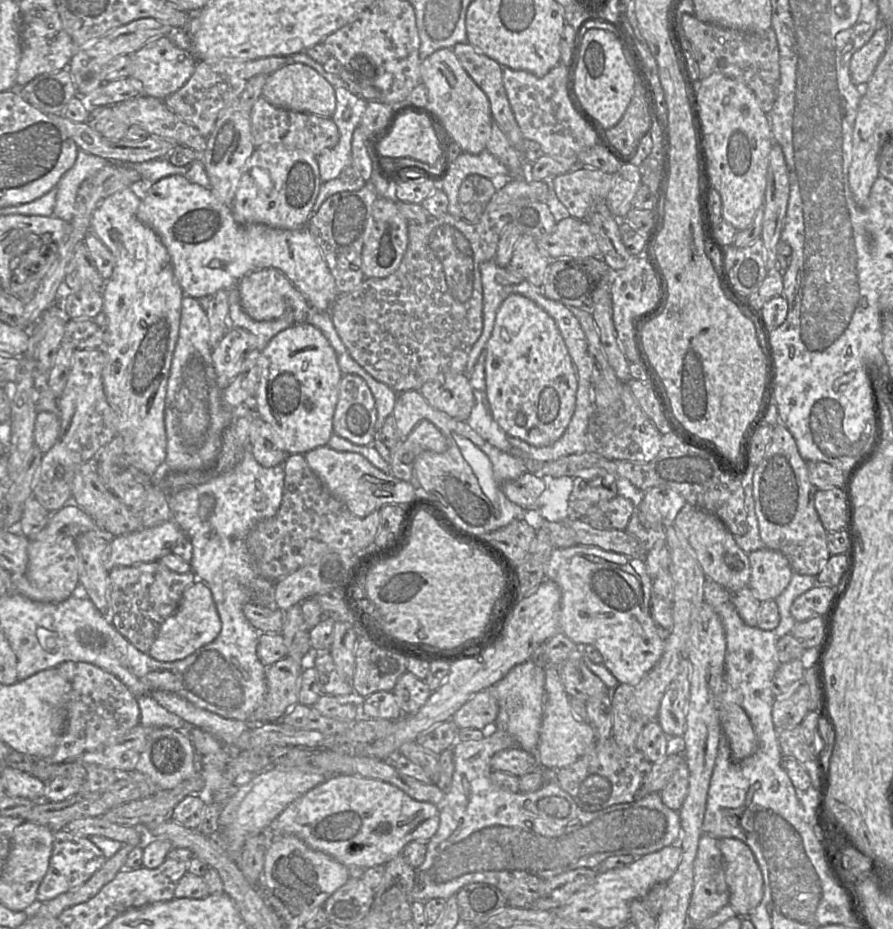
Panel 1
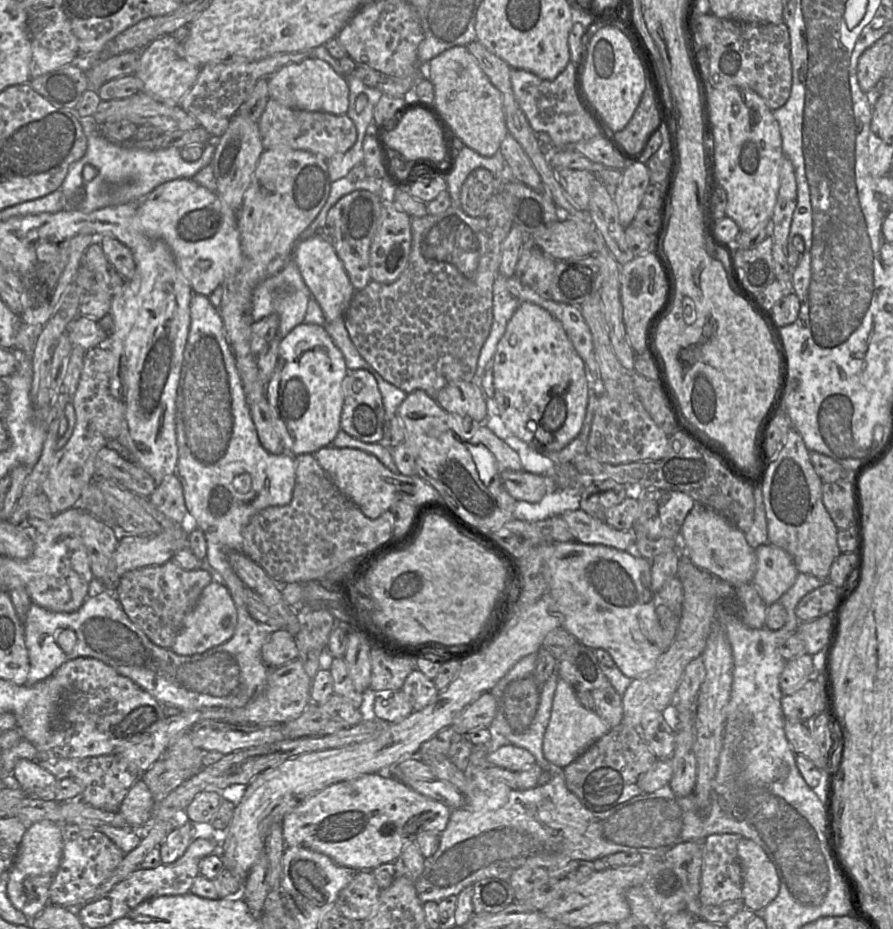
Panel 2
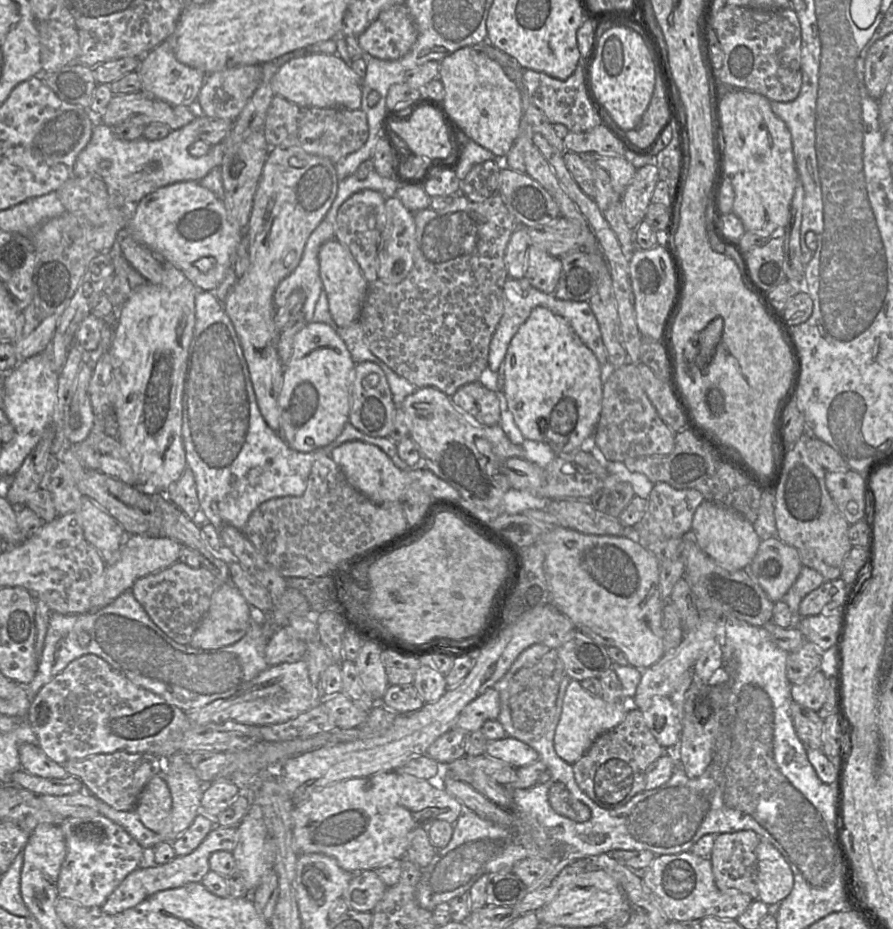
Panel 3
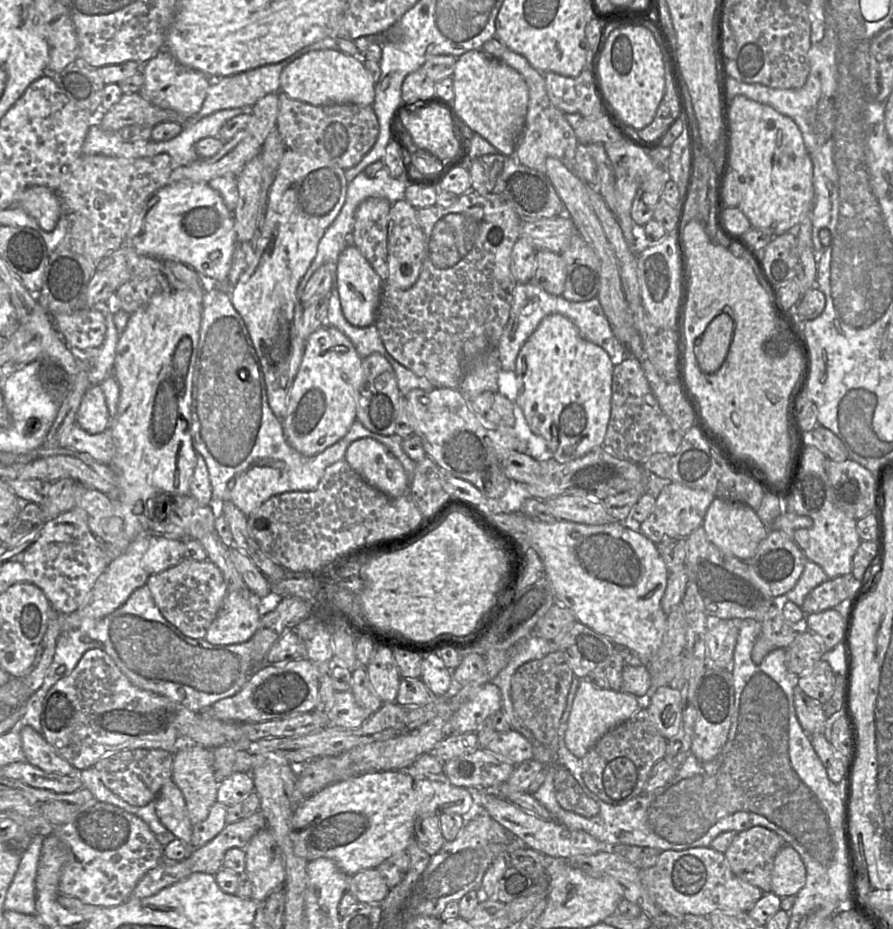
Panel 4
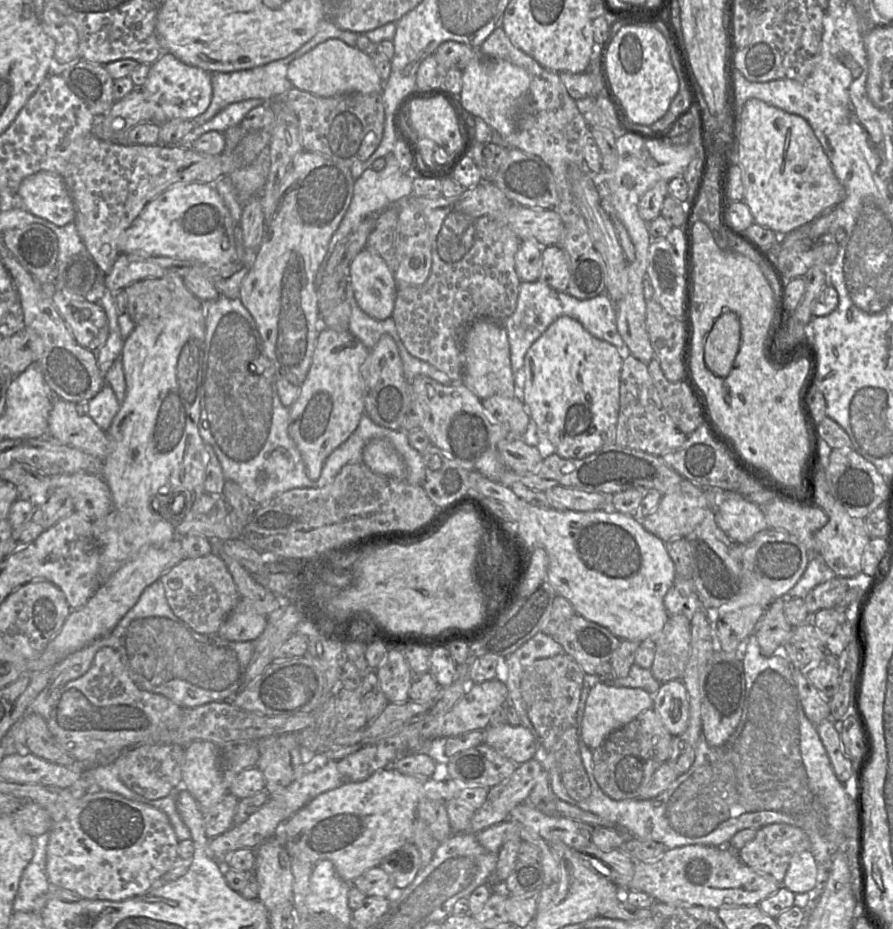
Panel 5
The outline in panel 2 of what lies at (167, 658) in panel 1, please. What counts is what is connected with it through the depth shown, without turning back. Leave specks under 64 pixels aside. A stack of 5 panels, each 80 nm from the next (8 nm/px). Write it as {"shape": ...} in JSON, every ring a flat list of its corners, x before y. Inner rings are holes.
{"shape":[[213,581,203,589,195,607,185,617,170,649,178,655,187,656,223,644,233,636,237,619,237,610,230,591,224,584]]}

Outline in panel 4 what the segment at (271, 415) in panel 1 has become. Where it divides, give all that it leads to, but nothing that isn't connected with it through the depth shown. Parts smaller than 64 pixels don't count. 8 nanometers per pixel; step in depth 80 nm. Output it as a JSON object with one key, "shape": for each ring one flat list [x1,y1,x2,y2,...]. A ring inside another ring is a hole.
{"shape":[[327,323,306,339,303,359,293,381,282,425,288,443,304,456,314,456,335,444,356,420,363,359,353,343]]}

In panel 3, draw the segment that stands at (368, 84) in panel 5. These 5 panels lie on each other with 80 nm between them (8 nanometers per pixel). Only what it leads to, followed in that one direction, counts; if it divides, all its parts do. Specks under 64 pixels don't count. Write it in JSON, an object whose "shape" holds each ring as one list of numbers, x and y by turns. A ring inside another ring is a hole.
{"shape":[[316,53,292,59,278,70,269,84,275,96,301,107,356,110,362,103,361,77,337,54]]}

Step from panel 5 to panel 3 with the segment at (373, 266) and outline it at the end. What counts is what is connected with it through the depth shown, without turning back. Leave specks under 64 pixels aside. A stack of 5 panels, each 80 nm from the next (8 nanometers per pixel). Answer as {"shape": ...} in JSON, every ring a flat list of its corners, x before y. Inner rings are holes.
{"shape":[[332,239,323,244,318,253,319,274,331,316,336,326,345,327,358,322,369,283,347,248]]}

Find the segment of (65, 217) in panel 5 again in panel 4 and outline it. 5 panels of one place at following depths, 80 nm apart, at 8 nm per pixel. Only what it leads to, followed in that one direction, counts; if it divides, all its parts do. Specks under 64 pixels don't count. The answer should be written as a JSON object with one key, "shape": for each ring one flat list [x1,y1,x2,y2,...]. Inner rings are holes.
{"shape":[[30,186,10,207,22,207,36,219,43,231,54,230,61,216,61,202,57,194,46,186]]}

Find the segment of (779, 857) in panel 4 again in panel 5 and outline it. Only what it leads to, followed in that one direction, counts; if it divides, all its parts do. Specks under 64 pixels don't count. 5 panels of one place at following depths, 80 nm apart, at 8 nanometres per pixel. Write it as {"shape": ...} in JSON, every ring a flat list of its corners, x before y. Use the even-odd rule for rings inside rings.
{"shape":[[804,851,793,856,781,883,795,894,808,893,816,887,818,866,813,854]]}

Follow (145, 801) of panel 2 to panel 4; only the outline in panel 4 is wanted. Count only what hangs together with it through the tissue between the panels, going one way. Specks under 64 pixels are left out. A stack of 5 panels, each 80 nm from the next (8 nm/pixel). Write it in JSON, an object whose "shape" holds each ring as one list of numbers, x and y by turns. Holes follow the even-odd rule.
{"shape":[[172,780,167,781,155,799,155,811,162,825,190,844,193,825,189,819,185,799]]}

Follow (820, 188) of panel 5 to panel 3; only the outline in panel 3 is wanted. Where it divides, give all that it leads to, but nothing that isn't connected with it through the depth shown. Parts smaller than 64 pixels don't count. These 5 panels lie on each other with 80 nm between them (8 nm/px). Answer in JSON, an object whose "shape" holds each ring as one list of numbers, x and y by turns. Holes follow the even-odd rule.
{"shape":[[749,90,719,93,717,113,724,144,724,178,731,181,735,193,732,213,742,221,746,231,785,232,791,223,791,202,796,189,796,179,799,179,790,131,772,111,770,101,763,95]]}

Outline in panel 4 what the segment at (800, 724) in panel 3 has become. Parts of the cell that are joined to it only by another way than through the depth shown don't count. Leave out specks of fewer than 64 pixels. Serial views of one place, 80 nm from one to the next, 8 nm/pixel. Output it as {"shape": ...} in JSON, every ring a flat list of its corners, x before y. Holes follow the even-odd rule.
{"shape":[[798,686,794,688,794,706,799,723,809,736,826,733,828,719,823,704,807,696]]}

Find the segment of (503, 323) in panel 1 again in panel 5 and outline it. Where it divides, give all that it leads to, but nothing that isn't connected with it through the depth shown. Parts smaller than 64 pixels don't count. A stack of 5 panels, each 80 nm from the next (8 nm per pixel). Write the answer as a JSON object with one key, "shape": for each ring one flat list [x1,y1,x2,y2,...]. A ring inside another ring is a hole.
{"shape":[[561,316,552,322,529,348,523,365,523,403,531,420,553,444,557,455,565,459,582,459,604,445,615,443,623,360,616,346,594,337,579,321,569,316]]}

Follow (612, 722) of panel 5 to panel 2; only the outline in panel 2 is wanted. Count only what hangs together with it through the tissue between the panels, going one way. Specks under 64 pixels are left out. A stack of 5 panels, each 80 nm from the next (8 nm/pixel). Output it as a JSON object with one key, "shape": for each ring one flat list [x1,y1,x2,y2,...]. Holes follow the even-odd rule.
{"shape":[[558,678,548,726,543,738,543,755,551,764,565,768,605,735,610,727,594,710,584,708,577,692,562,678]]}

